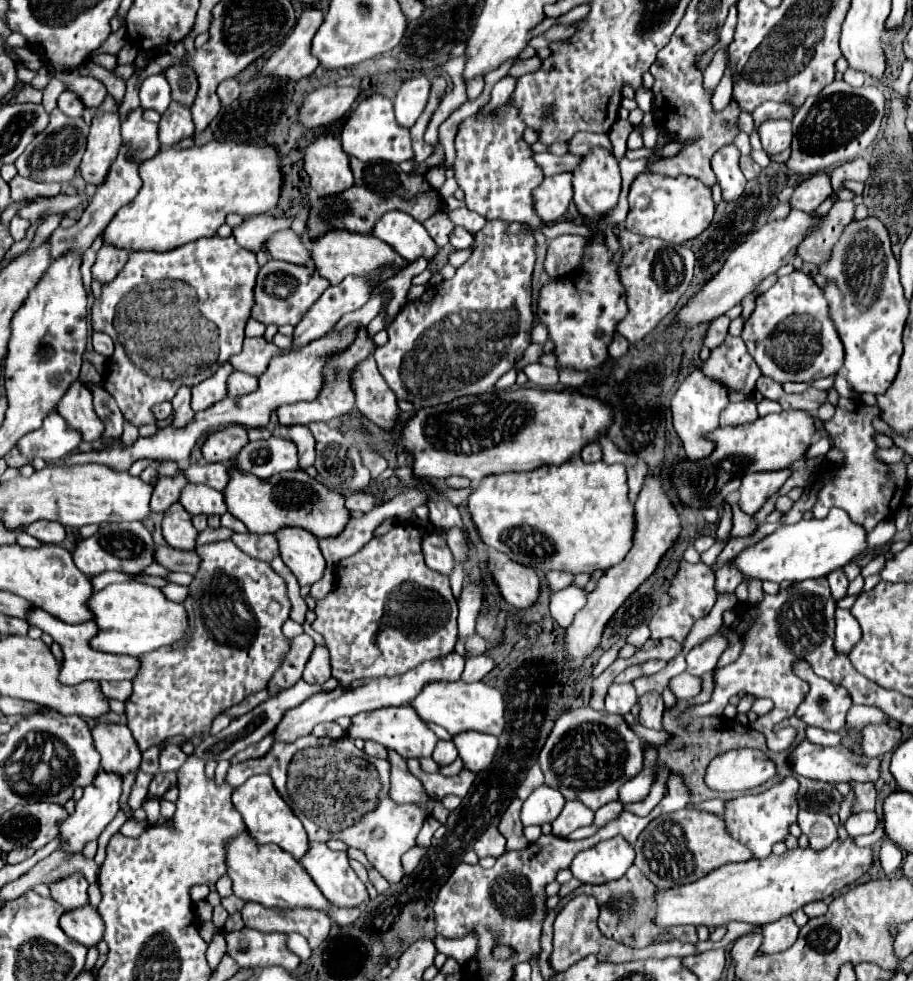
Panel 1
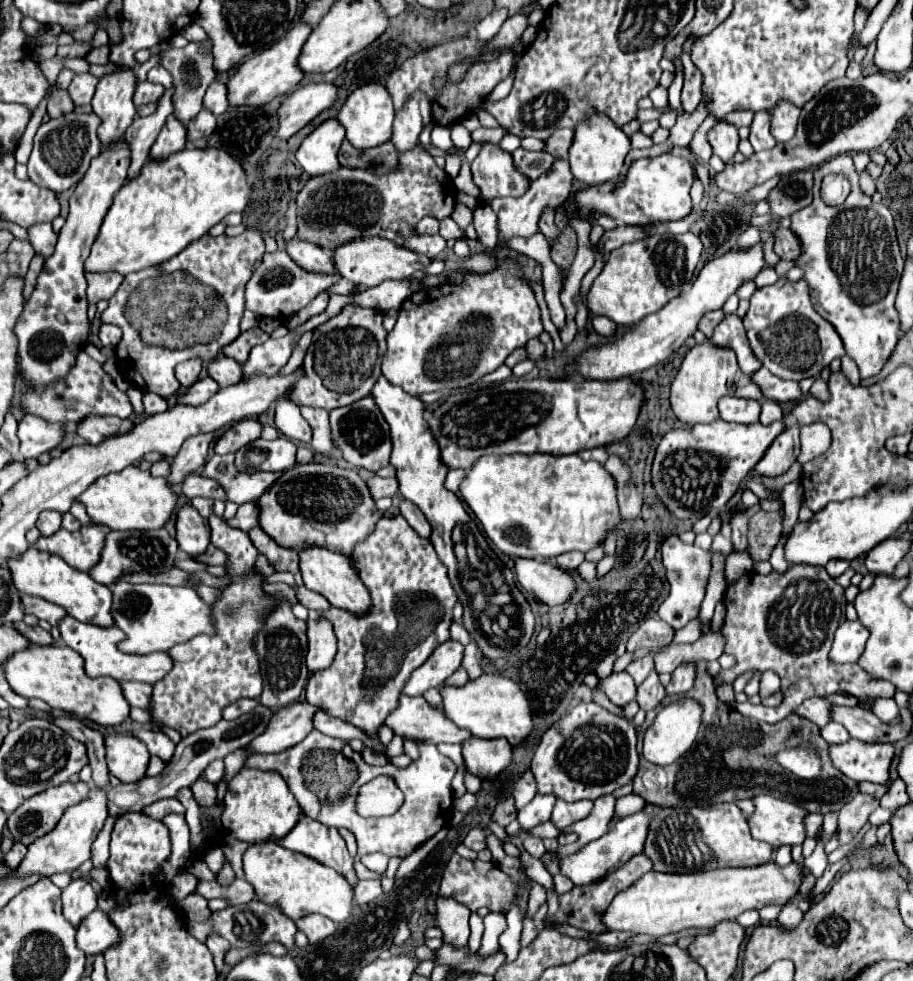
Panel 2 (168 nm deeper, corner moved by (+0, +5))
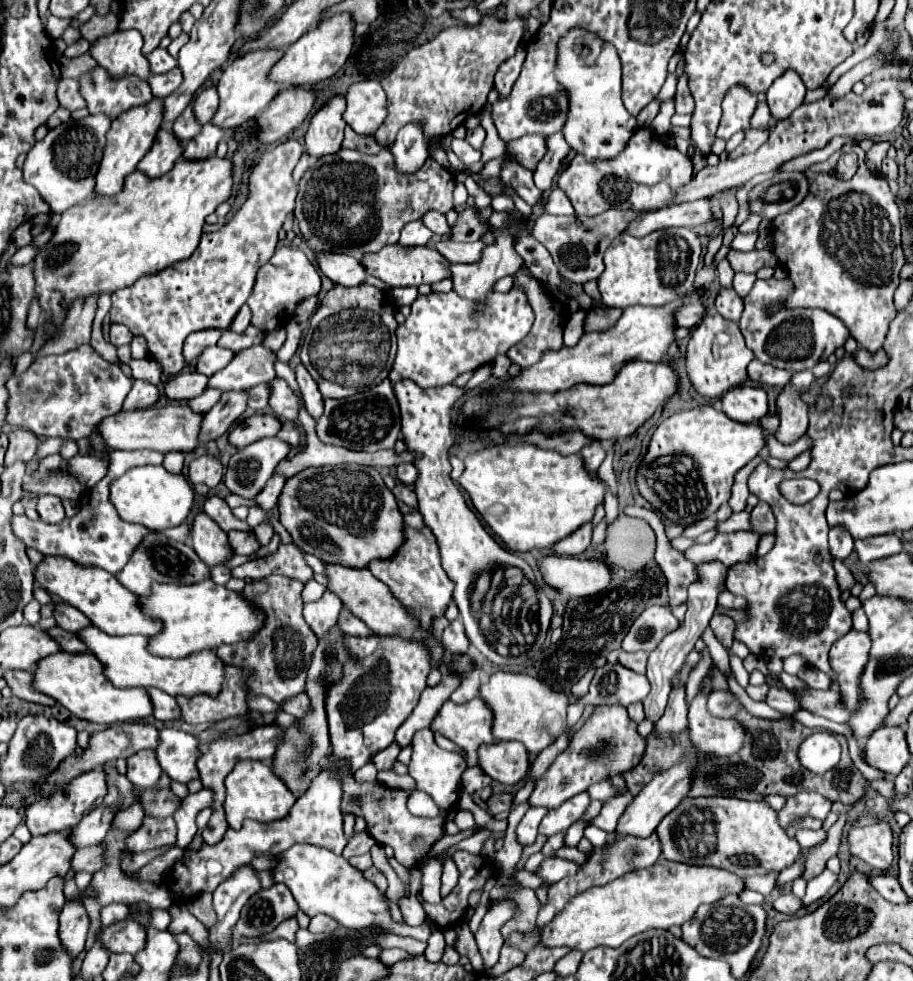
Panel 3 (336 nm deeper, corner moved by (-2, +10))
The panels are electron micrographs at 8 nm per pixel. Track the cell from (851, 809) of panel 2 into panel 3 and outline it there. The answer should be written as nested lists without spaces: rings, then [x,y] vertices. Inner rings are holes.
[[[843,810],[843,814],[839,816],[839,820],[833,824],[833,828],[827,832],[827,840],[809,848],[809,850],[803,850],[803,874],[801,878],[803,880],[811,880],[815,878],[817,874],[821,874],[825,870],[825,864],[831,856],[837,854],[837,848],[841,844],[841,832],[843,832],[843,824],[845,824],[845,818],[847,818],[847,810]]]

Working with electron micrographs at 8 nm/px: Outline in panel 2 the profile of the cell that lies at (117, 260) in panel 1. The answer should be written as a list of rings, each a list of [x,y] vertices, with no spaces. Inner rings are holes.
[[[87,273],[87,299],[89,303],[97,303],[99,299],[109,299],[119,289],[123,277],[119,273]]]

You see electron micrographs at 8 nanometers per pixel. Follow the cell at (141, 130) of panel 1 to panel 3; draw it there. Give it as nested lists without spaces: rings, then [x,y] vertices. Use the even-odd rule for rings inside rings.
[[[175,66],[171,72],[161,74],[161,76],[151,74],[149,80],[151,80],[153,96],[163,96],[163,98],[165,98],[165,96],[169,96],[171,92],[175,92],[175,90],[181,86],[181,82],[183,82],[183,72],[181,72],[179,66]]]

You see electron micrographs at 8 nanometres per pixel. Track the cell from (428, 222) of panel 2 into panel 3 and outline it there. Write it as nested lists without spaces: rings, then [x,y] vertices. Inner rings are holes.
[[[411,222],[405,224],[399,236],[399,244],[401,246],[425,246],[429,244],[429,240],[433,238],[433,232],[427,232],[427,228],[423,228],[423,222]]]

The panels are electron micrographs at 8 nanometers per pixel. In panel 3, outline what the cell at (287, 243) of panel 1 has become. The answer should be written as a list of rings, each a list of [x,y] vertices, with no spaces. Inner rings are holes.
[[[325,252],[323,256],[317,256],[319,268],[321,272],[333,282],[333,284],[341,284],[341,286],[359,286],[367,280],[367,270],[365,266],[347,254],[331,254]]]

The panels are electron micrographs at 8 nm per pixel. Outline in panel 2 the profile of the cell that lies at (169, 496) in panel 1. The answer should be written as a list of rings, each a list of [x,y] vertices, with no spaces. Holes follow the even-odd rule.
[[[205,433],[205,435],[189,437],[189,441],[185,441],[181,451],[171,459],[171,471],[167,475],[167,485],[171,487],[179,485],[185,481],[185,477],[197,473],[197,469],[207,459],[209,443],[213,441],[213,437],[215,437],[213,433]]]

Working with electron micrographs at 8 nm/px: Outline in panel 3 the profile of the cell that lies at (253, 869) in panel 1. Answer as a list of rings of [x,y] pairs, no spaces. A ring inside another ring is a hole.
[[[295,844],[287,852],[279,854],[279,864],[273,868],[273,874],[275,882],[289,886],[299,908],[311,918],[315,914],[327,914],[351,930],[383,928],[387,932],[399,934],[401,924],[391,918],[385,894],[371,880],[367,880],[361,870],[353,868],[343,856],[327,852],[327,848]]]

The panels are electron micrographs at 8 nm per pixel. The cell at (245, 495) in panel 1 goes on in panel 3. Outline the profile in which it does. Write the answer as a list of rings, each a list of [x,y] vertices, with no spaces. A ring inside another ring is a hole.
[[[319,466],[295,474],[279,498],[279,522],[303,552],[327,564],[359,570],[373,560],[393,558],[405,542],[405,522],[397,500],[371,466]]]

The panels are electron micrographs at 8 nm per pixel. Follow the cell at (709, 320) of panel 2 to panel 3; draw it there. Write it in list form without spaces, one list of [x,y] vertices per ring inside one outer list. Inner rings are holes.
[[[695,300],[695,302],[687,302],[687,304],[681,304],[673,318],[675,318],[675,326],[677,328],[695,328],[699,324],[699,320],[705,316],[705,308]]]

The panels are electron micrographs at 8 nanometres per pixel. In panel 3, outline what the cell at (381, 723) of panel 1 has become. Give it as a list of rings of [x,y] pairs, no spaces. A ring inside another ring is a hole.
[[[475,698],[469,704],[453,704],[447,700],[431,724],[431,730],[441,732],[445,738],[455,742],[467,758],[467,766],[477,764],[477,750],[481,744],[495,744],[491,732],[493,714],[483,698]]]

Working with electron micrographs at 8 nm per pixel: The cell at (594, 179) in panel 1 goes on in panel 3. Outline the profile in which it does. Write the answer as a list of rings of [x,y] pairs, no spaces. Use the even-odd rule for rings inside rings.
[[[571,28],[557,44],[555,78],[569,94],[569,112],[563,124],[567,144],[589,158],[617,156],[631,132],[637,130],[635,116],[625,110],[621,100],[621,60],[617,50],[589,30]]]

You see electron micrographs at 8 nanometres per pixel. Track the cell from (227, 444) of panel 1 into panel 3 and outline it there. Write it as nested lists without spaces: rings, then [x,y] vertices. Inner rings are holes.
[[[255,414],[251,418],[241,420],[233,432],[229,434],[229,442],[237,448],[245,448],[261,438],[271,438],[277,436],[277,432],[281,430],[281,424],[277,420],[277,416],[273,414]]]

